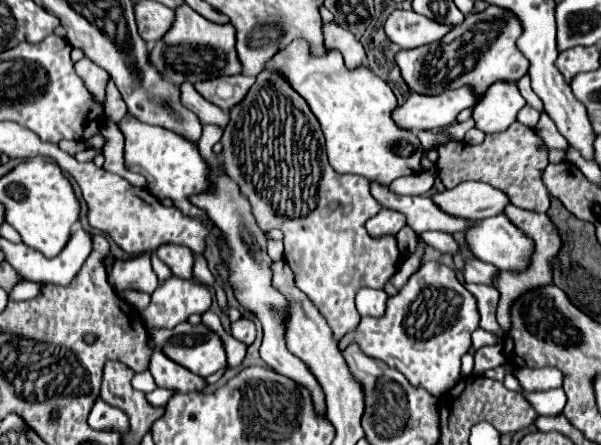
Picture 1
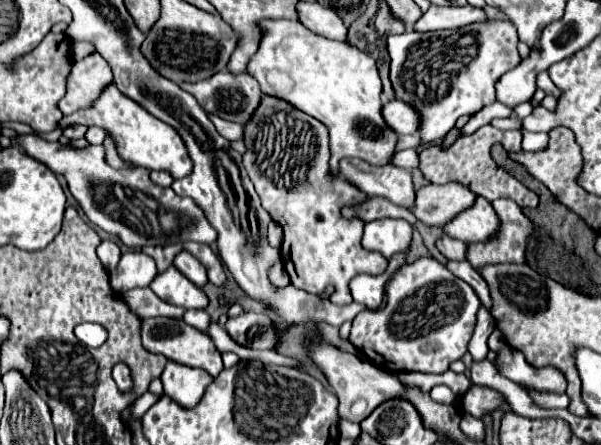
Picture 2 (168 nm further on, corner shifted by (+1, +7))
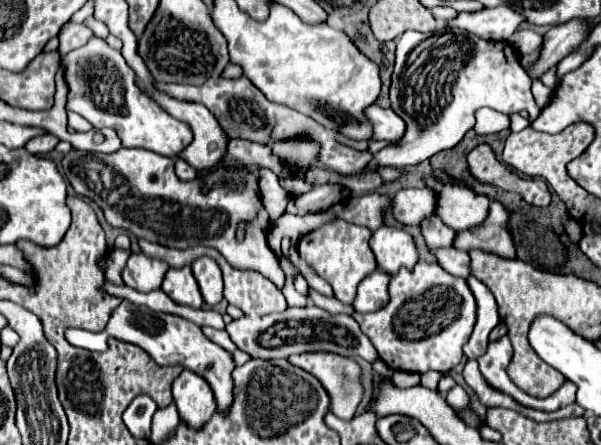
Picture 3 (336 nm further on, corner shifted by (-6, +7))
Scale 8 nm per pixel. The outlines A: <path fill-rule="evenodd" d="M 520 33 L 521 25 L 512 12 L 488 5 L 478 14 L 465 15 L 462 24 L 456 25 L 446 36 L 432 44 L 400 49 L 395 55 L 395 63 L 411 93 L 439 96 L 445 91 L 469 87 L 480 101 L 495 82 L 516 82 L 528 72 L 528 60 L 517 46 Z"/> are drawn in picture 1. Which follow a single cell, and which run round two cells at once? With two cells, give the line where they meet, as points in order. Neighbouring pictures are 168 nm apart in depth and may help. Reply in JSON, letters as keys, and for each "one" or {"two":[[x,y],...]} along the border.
{"A":"one"}

